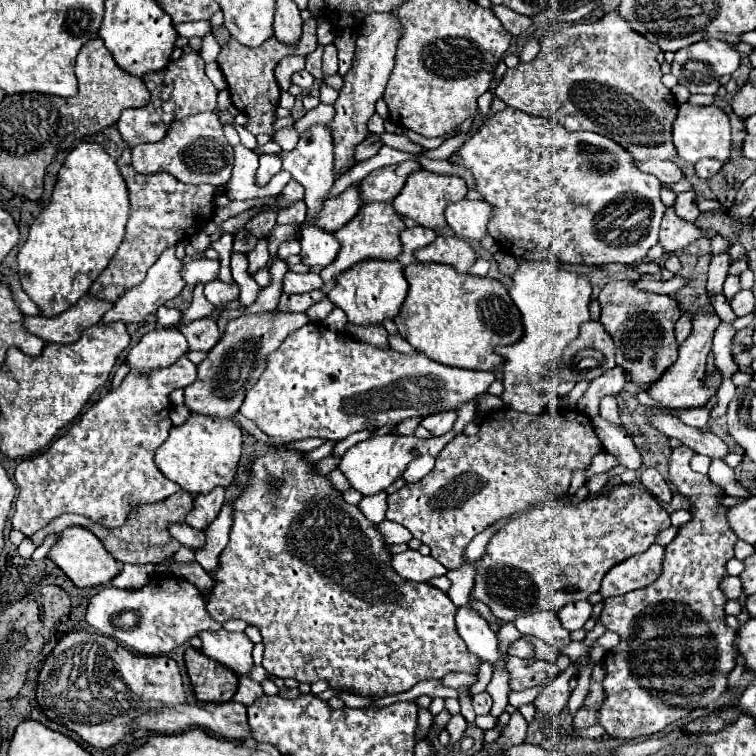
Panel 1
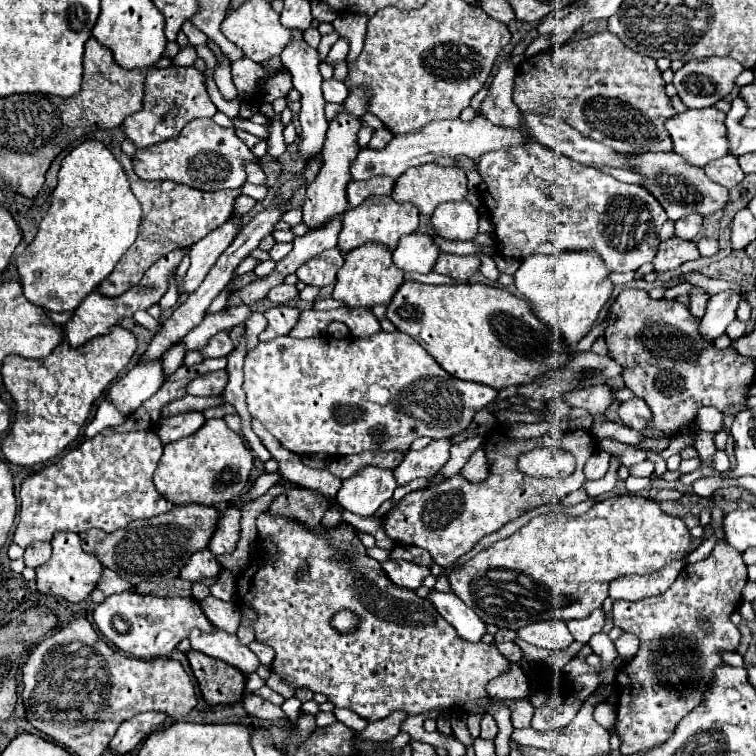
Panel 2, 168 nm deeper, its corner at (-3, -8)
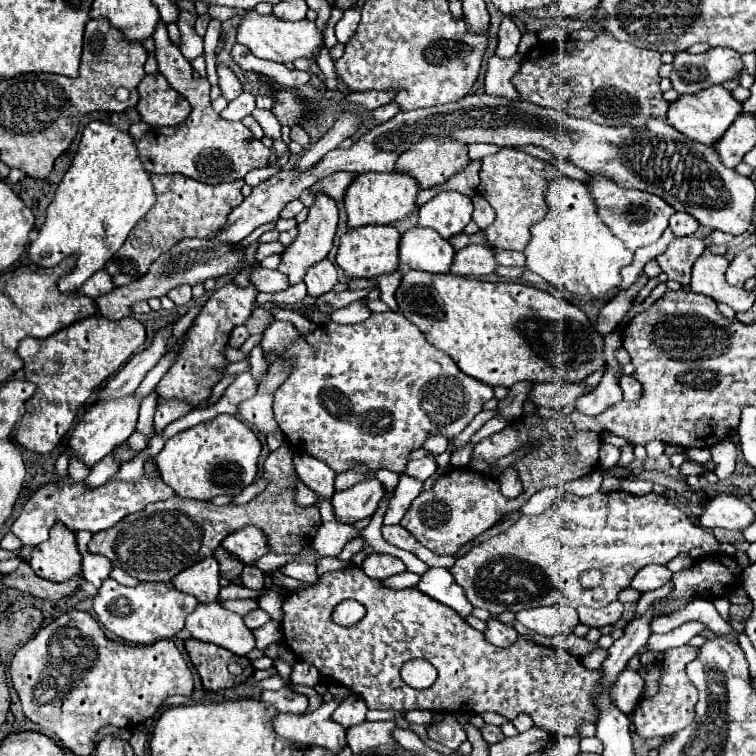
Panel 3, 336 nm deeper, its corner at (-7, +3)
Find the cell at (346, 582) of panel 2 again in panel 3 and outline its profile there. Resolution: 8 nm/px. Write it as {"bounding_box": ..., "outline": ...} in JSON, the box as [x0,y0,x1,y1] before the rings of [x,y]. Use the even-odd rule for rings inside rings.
{"bounding_box":[282,567,644,737],"outline":[[[360,567],[352,571],[332,571],[324,573],[320,581],[308,591],[290,593],[284,601],[284,621],[282,631],[288,647],[296,653],[298,659],[312,663],[322,675],[332,677],[352,693],[360,695],[368,709],[394,709],[394,711],[410,711],[410,709],[428,709],[440,713],[484,713],[494,711],[502,717],[514,721],[518,713],[526,713],[534,719],[534,725],[546,729],[554,737],[576,737],[582,723],[596,723],[596,703],[594,695],[600,691],[608,691],[612,703],[624,713],[630,715],[634,707],[642,699],[644,681],[634,669],[624,669],[610,689],[602,685],[602,669],[586,669],[582,661],[568,653],[566,649],[536,645],[524,641],[522,637],[510,649],[498,649],[482,637],[480,631],[472,629],[454,609],[446,605],[438,605],[418,589],[384,589],[380,581],[366,577]],[[346,599],[356,599],[366,607],[366,615],[350,627],[340,627],[332,621],[332,611],[338,603]],[[408,659],[426,659],[436,671],[438,679],[428,689],[412,689],[400,677],[400,667]]]}

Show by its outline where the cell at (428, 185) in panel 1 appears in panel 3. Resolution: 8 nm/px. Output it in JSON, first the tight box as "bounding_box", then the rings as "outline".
{"bounding_box":[396,137,470,189],"outline":[[[424,137],[398,157],[396,169],[410,173],[422,189],[428,189],[434,185],[442,185],[448,177],[462,171],[468,163],[470,163],[468,145],[462,145],[460,141],[450,141],[448,137],[444,137],[444,139],[442,137]]]}

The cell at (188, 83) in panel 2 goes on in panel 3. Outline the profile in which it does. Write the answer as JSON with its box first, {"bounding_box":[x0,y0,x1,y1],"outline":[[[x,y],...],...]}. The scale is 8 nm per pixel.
{"bounding_box":[136,73,190,127],"outline":[[[162,73],[146,75],[140,85],[140,101],[136,109],[150,127],[178,125],[190,115],[190,103],[176,93]]]}

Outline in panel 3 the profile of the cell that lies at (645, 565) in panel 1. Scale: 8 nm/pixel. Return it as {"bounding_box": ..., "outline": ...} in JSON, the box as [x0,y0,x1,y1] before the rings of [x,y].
{"bounding_box":[632,565,672,593],"outline":[[[648,565],[636,573],[636,577],[632,579],[632,587],[638,589],[640,593],[646,593],[662,587],[670,579],[672,579],[672,573],[664,565]]]}

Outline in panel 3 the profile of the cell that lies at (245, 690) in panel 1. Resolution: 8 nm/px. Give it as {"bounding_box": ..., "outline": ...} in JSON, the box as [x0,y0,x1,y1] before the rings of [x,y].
{"bounding_box":[262,687,308,713],"outline":[[[282,687],[278,691],[262,691],[262,701],[276,707],[280,713],[302,713],[308,707],[308,697],[288,687]]]}

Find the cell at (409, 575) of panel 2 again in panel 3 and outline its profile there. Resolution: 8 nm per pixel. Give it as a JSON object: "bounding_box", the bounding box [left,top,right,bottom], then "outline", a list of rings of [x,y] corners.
{"bounding_box":[360,553,406,581],"outline":[[[372,553],[372,555],[368,555],[368,557],[364,559],[364,563],[362,563],[360,569],[366,571],[368,577],[374,577],[374,579],[382,581],[382,579],[386,579],[386,577],[390,577],[390,575],[396,575],[396,573],[406,571],[406,565],[404,565],[400,559],[392,557],[392,555]]]}

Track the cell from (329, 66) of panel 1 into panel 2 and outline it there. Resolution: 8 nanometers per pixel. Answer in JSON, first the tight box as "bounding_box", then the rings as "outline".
{"bounding_box":[324,38,348,68],"outline":[[[340,38],[340,40],[332,46],[332,50],[330,50],[330,54],[326,56],[324,62],[334,68],[338,62],[342,62],[342,60],[346,58],[346,54],[348,54],[348,42],[346,42],[344,38]]]}

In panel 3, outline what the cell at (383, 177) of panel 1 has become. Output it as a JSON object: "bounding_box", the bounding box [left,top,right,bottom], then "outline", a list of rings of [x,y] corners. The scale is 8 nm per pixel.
{"bounding_box":[308,171,354,201],"outline":[[[338,171],[338,173],[332,173],[330,177],[324,177],[320,183],[312,185],[308,191],[310,191],[312,195],[326,193],[328,197],[334,197],[334,201],[342,201],[348,185],[352,183],[352,179],[354,179],[354,173]]]}

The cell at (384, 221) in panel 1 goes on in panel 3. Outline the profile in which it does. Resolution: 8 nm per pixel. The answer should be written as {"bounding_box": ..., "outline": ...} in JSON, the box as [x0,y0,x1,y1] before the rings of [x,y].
{"bounding_box":[344,171,418,227],"outline":[[[402,171],[360,173],[350,183],[344,197],[344,205],[348,213],[348,227],[388,225],[398,219],[404,219],[416,207],[416,193],[418,193],[418,183],[408,173],[402,173]]]}

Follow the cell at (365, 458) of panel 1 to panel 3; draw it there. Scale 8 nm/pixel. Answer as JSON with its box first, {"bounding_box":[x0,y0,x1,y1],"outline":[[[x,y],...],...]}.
{"bounding_box":[332,479,384,525],"outline":[[[366,479],[346,491],[338,491],[332,497],[334,517],[342,525],[354,525],[366,517],[372,517],[380,499],[384,497],[382,483],[378,479]]]}

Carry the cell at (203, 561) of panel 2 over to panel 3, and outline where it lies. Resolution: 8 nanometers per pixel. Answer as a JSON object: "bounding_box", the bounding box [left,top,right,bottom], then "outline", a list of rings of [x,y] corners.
{"bounding_box":[170,557,220,603],"outline":[[[206,557],[190,569],[178,573],[178,577],[174,577],[170,583],[178,591],[194,595],[200,603],[214,603],[220,591],[218,561],[214,557]]]}

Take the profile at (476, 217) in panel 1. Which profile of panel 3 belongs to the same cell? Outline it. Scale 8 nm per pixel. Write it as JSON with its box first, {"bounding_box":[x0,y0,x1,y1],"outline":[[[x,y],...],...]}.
{"bounding_box":[416,191,472,239],"outline":[[[442,191],[422,207],[418,207],[416,227],[430,227],[444,239],[462,233],[472,221],[472,199],[458,191]]]}

